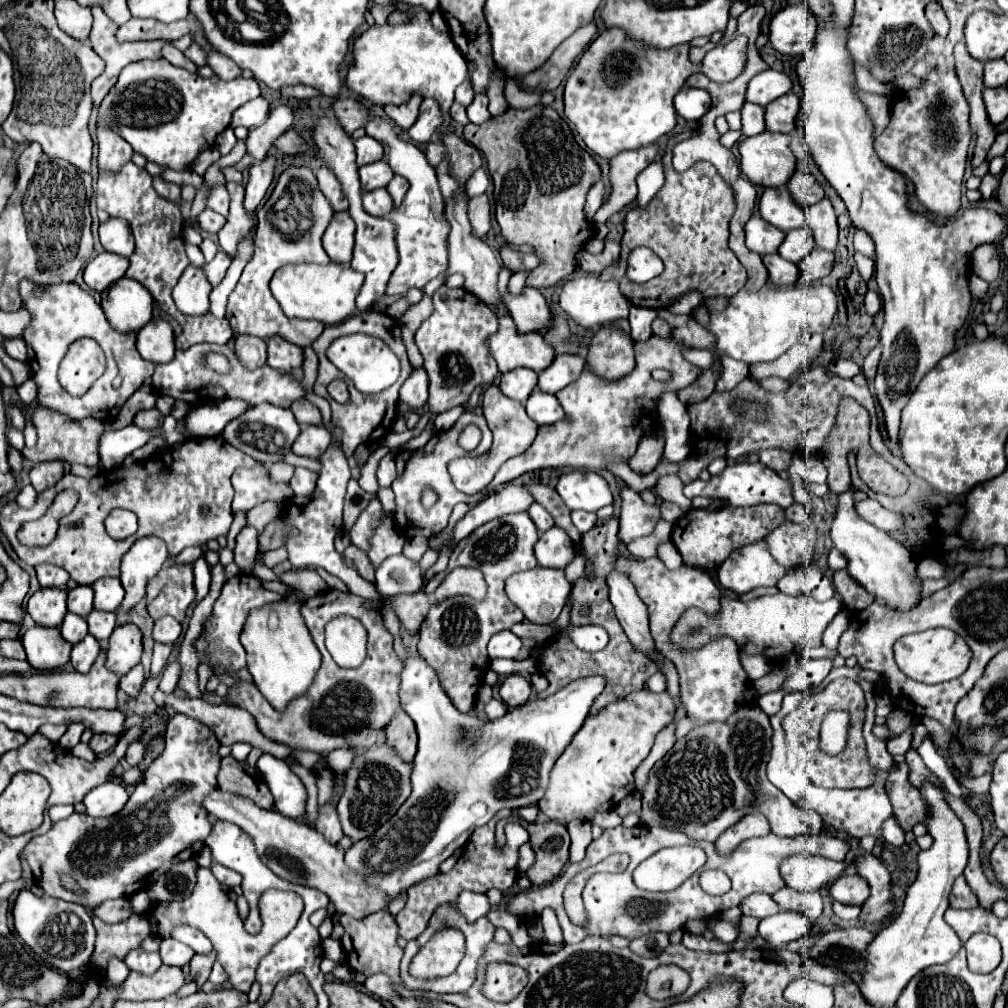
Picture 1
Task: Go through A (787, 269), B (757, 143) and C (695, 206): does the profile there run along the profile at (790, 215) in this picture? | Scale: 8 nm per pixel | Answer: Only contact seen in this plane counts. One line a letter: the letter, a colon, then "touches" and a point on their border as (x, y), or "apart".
A: apart
B: touches (777, 186)
C: apart

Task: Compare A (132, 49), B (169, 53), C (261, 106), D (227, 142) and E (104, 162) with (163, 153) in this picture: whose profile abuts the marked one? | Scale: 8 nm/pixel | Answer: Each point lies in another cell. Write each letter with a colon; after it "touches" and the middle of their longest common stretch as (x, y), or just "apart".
A: touches (121, 71)
B: touches (178, 65)
C: touches (239, 106)
D: touches (219, 134)
E: touches (120, 136)

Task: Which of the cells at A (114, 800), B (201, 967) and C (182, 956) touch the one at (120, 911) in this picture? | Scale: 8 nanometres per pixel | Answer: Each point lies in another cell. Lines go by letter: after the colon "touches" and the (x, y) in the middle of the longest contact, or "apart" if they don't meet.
A: apart
B: apart
C: apart

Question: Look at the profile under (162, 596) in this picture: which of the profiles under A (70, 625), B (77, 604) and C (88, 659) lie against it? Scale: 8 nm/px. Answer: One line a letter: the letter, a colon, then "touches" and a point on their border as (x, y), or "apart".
A: apart
B: apart
C: apart

